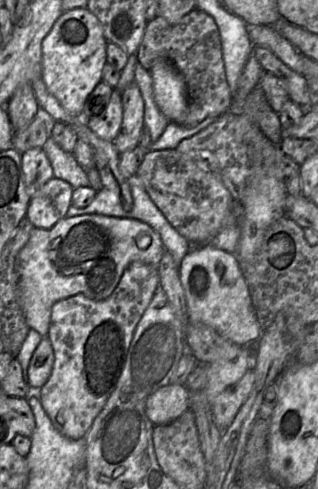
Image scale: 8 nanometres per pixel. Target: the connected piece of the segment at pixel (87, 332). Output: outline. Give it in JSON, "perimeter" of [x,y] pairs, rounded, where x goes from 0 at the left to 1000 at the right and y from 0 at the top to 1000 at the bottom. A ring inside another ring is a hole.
{"perimeter":[[[421,534],[333,611],[305,616],[248,599],[167,622],[145,689],[170,716],[170,744],[154,775],[126,793],[126,820],[201,892],[267,896],[368,787],[428,669],[500,583],[494,544]]]}

